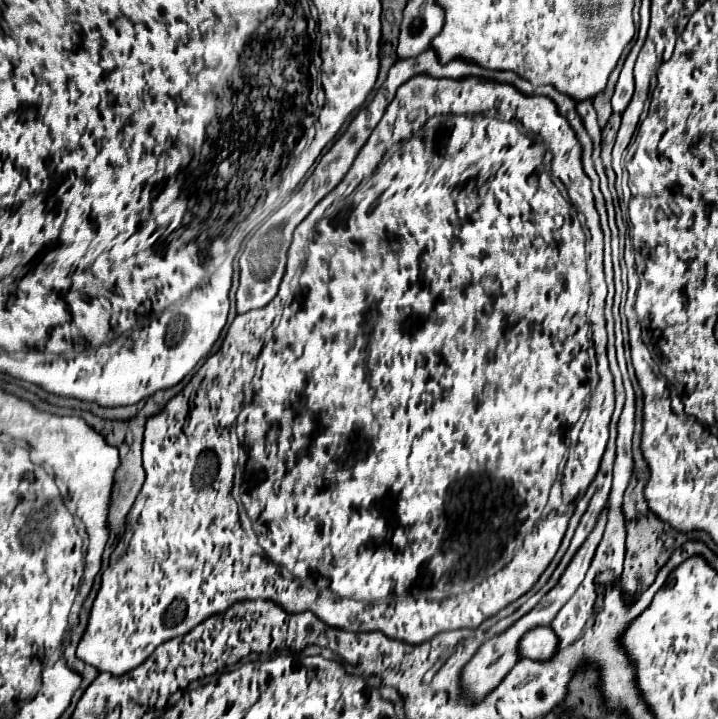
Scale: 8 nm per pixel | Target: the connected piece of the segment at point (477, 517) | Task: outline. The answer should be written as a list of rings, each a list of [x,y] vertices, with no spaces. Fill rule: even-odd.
[[[417,75],[417,77],[411,77],[411,79],[409,79],[409,81],[407,81],[407,83],[403,83],[403,85],[401,85],[401,87],[399,87],[399,89],[397,89],[397,95],[395,95],[395,99],[393,99],[393,101],[391,101],[391,105],[389,105],[389,107],[387,107],[387,111],[385,111],[385,115],[383,115],[383,119],[381,119],[381,121],[379,121],[379,125],[377,125],[377,127],[375,127],[375,129],[373,129],[373,133],[371,133],[371,137],[369,137],[369,141],[367,141],[367,143],[365,143],[365,147],[363,147],[363,149],[361,149],[361,153],[359,153],[359,155],[357,155],[357,161],[355,161],[355,167],[351,167],[351,169],[349,169],[349,173],[347,173],[347,177],[345,177],[345,179],[343,179],[343,181],[341,181],[341,183],[339,183],[339,185],[337,185],[337,187],[335,187],[335,189],[333,189],[333,191],[331,191],[331,193],[329,193],[329,195],[327,195],[327,197],[325,197],[325,199],[323,199],[323,201],[325,201],[325,203],[327,203],[327,207],[329,207],[329,209],[327,209],[327,211],[325,211],[325,213],[323,213],[323,217],[315,217],[315,219],[313,219],[313,221],[311,221],[311,225],[307,225],[307,223],[309,223],[309,219],[307,219],[307,221],[305,221],[305,223],[301,223],[301,225],[299,225],[299,229],[295,229],[295,231],[294,231],[294,233],[293,233],[293,243],[291,243],[291,249],[288,249],[288,252],[287,252],[287,264],[286,264],[286,271],[285,271],[285,274],[284,274],[284,276],[283,276],[283,279],[282,279],[282,281],[281,281],[281,284],[280,284],[280,286],[279,286],[279,289],[278,289],[278,292],[277,292],[277,295],[276,295],[276,296],[275,296],[275,297],[274,297],[274,299],[273,299],[273,300],[272,300],[272,301],[271,301],[271,302],[270,302],[270,303],[269,303],[269,305],[265,305],[265,307],[261,307],[261,309],[255,309],[255,311],[249,311],[249,312],[247,312],[247,313],[245,313],[245,314],[239,314],[239,315],[237,315],[237,316],[236,316],[236,318],[235,318],[235,319],[234,319],[234,321],[233,321],[233,322],[232,322],[232,324],[231,324],[231,326],[230,326],[230,327],[229,327],[229,331],[227,331],[227,335],[225,335],[225,339],[223,339],[223,343],[221,343],[221,349],[219,349],[219,351],[217,351],[217,353],[215,353],[215,355],[211,355],[211,357],[209,357],[209,359],[207,359],[207,361],[205,361],[205,365],[203,365],[203,367],[201,367],[201,369],[199,369],[199,371],[197,371],[197,375],[195,375],[195,379],[193,379],[193,381],[191,381],[191,382],[189,382],[189,385],[186,385],[186,386],[185,386],[185,387],[184,387],[184,388],[183,388],[183,390],[182,390],[182,391],[181,391],[181,393],[179,393],[179,395],[175,395],[175,397],[173,397],[173,399],[171,399],[171,401],[169,401],[169,403],[167,403],[167,405],[165,405],[165,407],[163,407],[163,411],[161,411],[161,413],[157,413],[157,415],[153,415],[153,417],[151,417],[151,419],[149,419],[149,421],[147,421],[147,425],[145,425],[145,439],[143,439],[143,467],[145,467],[145,475],[147,475],[147,477],[145,477],[145,483],[143,483],[143,489],[141,489],[141,491],[139,491],[139,495],[137,495],[137,501],[135,501],[135,505],[133,505],[133,507],[131,507],[131,511],[129,511],[129,515],[127,515],[127,523],[125,523],[125,535],[123,535],[123,539],[121,539],[121,549],[123,549],[123,551],[113,551],[113,555],[111,555],[111,561],[109,561],[109,567],[107,567],[107,569],[105,569],[105,573],[103,573],[103,575],[101,575],[101,589],[99,589],[99,593],[97,593],[97,597],[95,597],[95,601],[93,601],[93,607],[91,607],[91,613],[89,613],[89,623],[87,623],[87,629],[85,629],[85,633],[83,633],[83,637],[81,637],[81,641],[79,641],[79,645],[77,645],[77,657],[79,657],[79,659],[81,659],[81,661],[85,661],[85,663],[87,663],[87,665],[93,665],[93,667],[95,667],[95,669],[97,669],[97,671],[101,671],[101,673],[111,673],[111,675],[125,675],[125,673],[129,673],[129,671],[133,671],[133,669],[135,669],[135,667],[139,667],[139,665],[141,665],[141,663],[143,663],[143,661],[145,661],[145,659],[147,659],[147,657],[149,657],[149,655],[151,655],[151,653],[153,653],[153,651],[155,651],[155,649],[157,649],[157,647],[159,647],[159,645],[161,645],[161,643],[165,643],[165,641],[169,641],[169,639],[173,639],[173,637],[179,637],[179,635],[185,635],[185,633],[189,633],[189,631],[191,631],[191,629],[195,629],[195,627],[197,627],[197,625],[199,625],[199,623],[201,623],[201,621],[205,621],[205,619],[207,619],[207,617],[211,617],[211,615],[215,615],[215,613],[223,613],[223,611],[225,611],[225,609],[227,609],[227,607],[231,607],[231,605],[233,605],[233,603],[237,603],[237,601],[243,601],[243,599],[269,599],[269,601],[275,601],[275,603],[277,603],[277,605],[281,605],[281,607],[283,607],[283,609],[285,609],[285,611],[287,611],[287,613],[303,613],[303,611],[311,611],[311,613],[315,613],[315,615],[317,615],[317,617],[319,617],[319,619],[321,619],[321,621],[323,621],[323,623],[325,623],[325,625],[331,625],[331,627],[339,627],[339,629],[345,629],[345,631],[381,631],[381,633],[385,633],[385,635],[387,635],[387,637],[391,637],[391,639],[397,639],[397,641],[403,641],[403,643],[411,643],[411,645],[419,645],[419,643],[423,643],[423,641],[429,641],[429,639],[433,639],[433,637],[435,637],[435,633],[443,633],[443,631],[451,631],[451,629],[477,629],[477,627],[479,627],[479,625],[481,625],[481,623],[483,623],[483,621],[485,621],[485,619],[487,619],[487,617],[491,617],[491,615],[495,615],[495,613],[497,613],[497,611],[499,611],[499,609],[503,609],[503,607],[507,607],[507,605],[509,605],[509,603],[513,603],[513,601],[515,601],[515,599],[519,599],[519,597],[521,597],[521,595],[525,595],[525,593],[527,593],[527,591],[529,591],[529,589],[531,589],[531,587],[533,587],[533,585],[535,585],[535,581],[537,581],[537,579],[539,579],[539,575],[541,575],[541,573],[543,573],[543,571],[545,571],[545,569],[547,569],[547,565],[549,565],[549,563],[551,563],[551,559],[553,559],[553,557],[555,557],[555,553],[557,553],[557,549],[559,549],[559,545],[561,545],[561,539],[563,539],[563,535],[565,535],[565,529],[567,529],[567,521],[569,521],[569,517],[571,517],[571,515],[573,515],[573,507],[575,507],[575,497],[579,497],[579,495],[581,495],[581,493],[585,493],[585,489],[587,489],[587,487],[589,487],[589,483],[591,483],[591,481],[593,481],[593,477],[595,477],[595,475],[597,475],[597,471],[599,471],[599,463],[601,463],[601,457],[603,457],[603,453],[605,453],[605,445],[607,445],[607,439],[609,439],[609,421],[611,421],[611,415],[613,415],[613,405],[615,405],[615,395],[613,395],[613,393],[615,393],[615,391],[613,391],[613,375],[611,375],[611,371],[609,371],[609,363],[607,363],[607,349],[605,349],[605,347],[607,347],[607,342],[608,342],[608,339],[607,339],[607,331],[606,331],[606,319],[605,319],[605,312],[604,312],[604,310],[605,310],[605,299],[606,299],[606,296],[607,296],[607,284],[606,284],[606,280],[605,280],[605,274],[604,274],[604,265],[603,265],[603,249],[604,249],[604,242],[603,242],[603,232],[602,232],[602,229],[599,229],[599,227],[601,227],[601,225],[599,225],[599,215],[597,215],[597,211],[595,211],[595,203],[593,203],[593,193],[591,193],[591,181],[589,181],[589,177],[587,177],[587,175],[585,175],[585,171],[583,171],[583,167],[581,167],[581,145],[579,145],[579,141],[577,141],[577,137],[575,137],[575,133],[573,133],[573,129],[571,129],[571,125],[569,125],[569,123],[567,123],[567,119],[565,119],[565,117],[559,117],[559,111],[555,111],[555,109],[557,109],[557,107],[555,107],[555,105],[553,105],[553,103],[551,103],[551,101],[549,101],[549,99],[547,99],[547,97],[529,97],[529,95],[523,95],[523,93],[519,93],[519,91],[517,91],[517,89],[511,89],[511,85],[505,85],[505,83],[493,83],[493,81],[487,81],[487,79],[477,79],[477,77],[465,77],[465,79],[459,79],[459,81],[453,81],[453,79],[433,79],[433,77],[429,77],[429,75]],[[435,113],[473,113],[473,115],[435,115]],[[543,145],[545,145],[545,149],[549,149],[549,151],[551,151],[551,153],[553,153],[553,161],[551,161],[551,174],[552,174],[552,176],[553,176],[553,177],[557,177],[557,179],[560,179],[560,180],[561,180],[561,183],[563,183],[563,185],[564,185],[564,186],[565,186],[565,187],[566,187],[566,188],[567,188],[567,193],[568,193],[568,196],[569,196],[569,201],[570,201],[570,203],[569,203],[569,201],[565,201],[565,199],[563,199],[563,195],[561,195],[561,193],[559,193],[559,189],[557,189],[557,187],[555,187],[555,185],[553,185],[553,181],[551,181],[551,179],[549,179],[549,173],[537,173],[537,169],[545,169],[545,165],[543,165],[543,155],[545,155],[545,149],[543,149]],[[589,373],[590,373],[590,374],[591,374],[591,373],[594,373],[594,374],[596,374],[596,376],[598,376],[598,378],[599,378],[599,383],[597,383],[597,385],[596,385],[596,387],[595,387],[595,391],[593,391],[593,395],[591,395],[591,389],[589,389],[589,383],[587,383],[587,378],[589,378]],[[583,409],[585,409],[585,411],[584,411],[584,412],[586,412],[586,413],[587,413],[587,414],[586,414],[586,416],[587,416],[587,419],[586,419],[586,417],[585,417],[585,423],[584,423],[584,422],[578,422],[578,421],[577,421],[577,419],[579,419],[579,417],[581,417],[581,413],[582,413],[582,414],[583,414],[583,413],[584,413],[584,412],[583,412]],[[183,421],[185,421],[185,455],[183,455]],[[566,458],[567,458],[567,463],[565,463],[565,469],[563,469],[563,477],[561,477],[561,483],[563,483],[563,493],[565,493],[565,497],[567,497],[567,499],[569,499],[569,503],[565,503],[565,505],[563,505],[563,507],[560,507],[560,506],[561,506],[561,504],[562,504],[562,486],[561,486],[561,483],[554,483],[554,484],[553,484],[553,481],[555,481],[555,477],[557,477],[557,467],[559,467],[559,465],[560,465],[560,464],[561,464],[561,462],[566,462]],[[237,461],[238,461],[238,464],[239,464],[239,465],[241,465],[241,471],[242,471],[242,473],[243,473],[243,478],[244,478],[244,483],[245,483],[245,485],[246,485],[246,488],[247,488],[247,489],[251,489],[251,499],[255,499],[255,497],[257,497],[257,501],[255,501],[255,503],[257,503],[257,505],[253,505],[253,507],[251,507],[251,509],[249,509],[249,513],[247,513],[247,511],[245,511],[245,515],[243,515],[243,509],[239,509],[239,505],[241,505],[241,499],[239,499],[239,495],[237,495],[237,493],[233,493],[233,489],[232,489],[232,488],[234,488],[234,487],[237,487],[237,486],[236,486],[236,485],[235,485],[235,482],[234,482],[234,481],[233,481],[233,480],[234,480],[234,479],[235,479],[235,473],[236,473],[236,471],[235,471],[235,464],[236,464],[236,463],[237,463]],[[279,569],[287,569],[287,571],[289,571],[289,573],[291,573],[291,575],[293,575],[293,577],[279,577]]]

